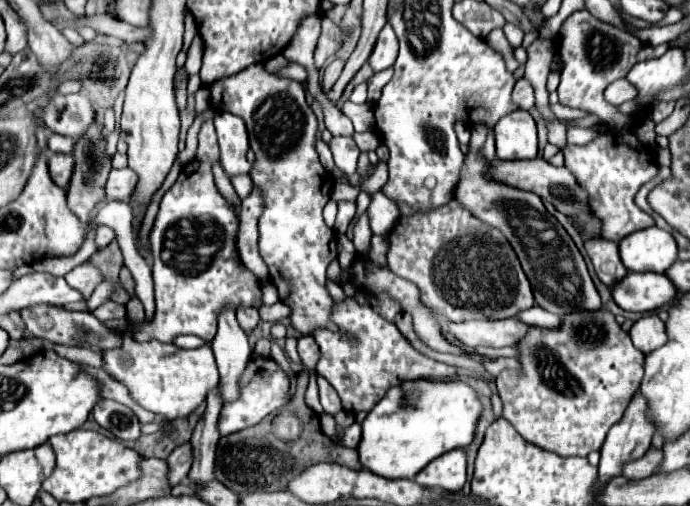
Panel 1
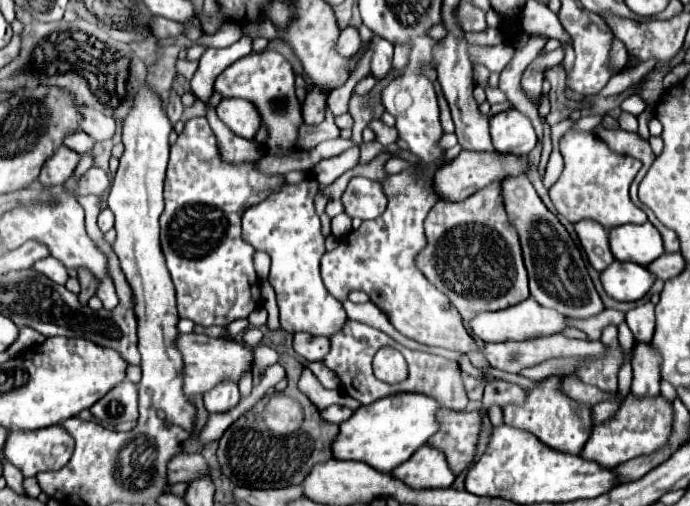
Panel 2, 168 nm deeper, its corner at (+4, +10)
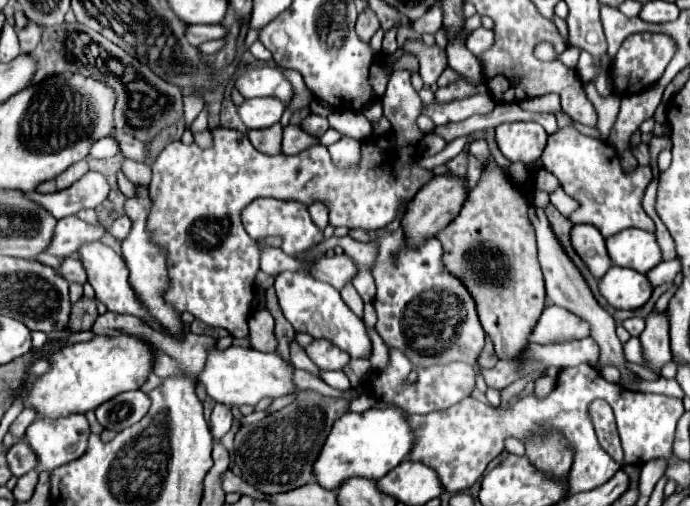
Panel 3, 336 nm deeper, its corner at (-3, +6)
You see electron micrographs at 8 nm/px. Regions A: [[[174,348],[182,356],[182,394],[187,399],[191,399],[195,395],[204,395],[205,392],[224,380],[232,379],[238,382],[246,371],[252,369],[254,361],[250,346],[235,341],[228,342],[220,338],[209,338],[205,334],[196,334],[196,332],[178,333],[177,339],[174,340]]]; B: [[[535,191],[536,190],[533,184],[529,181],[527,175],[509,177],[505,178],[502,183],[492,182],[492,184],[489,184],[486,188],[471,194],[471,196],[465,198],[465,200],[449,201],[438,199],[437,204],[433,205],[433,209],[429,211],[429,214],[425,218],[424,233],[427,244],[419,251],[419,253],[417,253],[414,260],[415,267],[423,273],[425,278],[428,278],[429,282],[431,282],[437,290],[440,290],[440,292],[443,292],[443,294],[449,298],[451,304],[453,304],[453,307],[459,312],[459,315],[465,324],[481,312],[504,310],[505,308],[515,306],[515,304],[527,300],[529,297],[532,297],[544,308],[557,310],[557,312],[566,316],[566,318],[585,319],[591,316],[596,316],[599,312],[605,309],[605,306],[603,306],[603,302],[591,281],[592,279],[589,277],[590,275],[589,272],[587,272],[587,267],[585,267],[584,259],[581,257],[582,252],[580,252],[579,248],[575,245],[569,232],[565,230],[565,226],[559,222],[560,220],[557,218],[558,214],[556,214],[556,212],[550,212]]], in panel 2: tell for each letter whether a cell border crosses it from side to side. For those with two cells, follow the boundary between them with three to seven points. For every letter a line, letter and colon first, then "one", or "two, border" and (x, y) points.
A: one
B: two, border (500, 183), (502, 204), (508, 222), (517, 234), (530, 296)

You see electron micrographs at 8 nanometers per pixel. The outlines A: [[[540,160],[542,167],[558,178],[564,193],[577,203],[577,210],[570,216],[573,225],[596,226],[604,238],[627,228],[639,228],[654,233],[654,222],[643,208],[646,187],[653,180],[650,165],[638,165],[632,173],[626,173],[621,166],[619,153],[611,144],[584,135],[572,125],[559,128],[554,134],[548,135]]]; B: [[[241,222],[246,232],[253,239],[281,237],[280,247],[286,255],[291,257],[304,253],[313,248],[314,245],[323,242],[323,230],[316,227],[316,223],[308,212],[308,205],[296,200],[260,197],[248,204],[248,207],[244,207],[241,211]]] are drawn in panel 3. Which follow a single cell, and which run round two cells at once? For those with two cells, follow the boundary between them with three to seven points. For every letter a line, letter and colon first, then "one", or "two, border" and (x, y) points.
A: one
B: one

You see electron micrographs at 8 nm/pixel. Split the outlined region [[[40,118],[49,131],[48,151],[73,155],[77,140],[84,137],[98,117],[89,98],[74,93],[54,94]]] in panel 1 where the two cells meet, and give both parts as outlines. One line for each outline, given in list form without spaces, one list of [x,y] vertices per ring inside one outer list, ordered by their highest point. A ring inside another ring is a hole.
[[[54,94],[40,116],[49,133],[69,136],[77,141],[84,137],[98,118],[89,98],[83,94]]]
[[[49,133],[48,135],[48,151],[50,153],[71,154],[76,149],[77,141],[69,136],[61,134]]]

